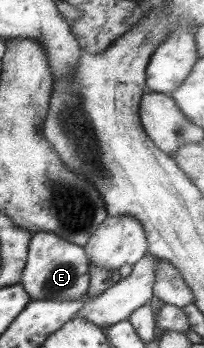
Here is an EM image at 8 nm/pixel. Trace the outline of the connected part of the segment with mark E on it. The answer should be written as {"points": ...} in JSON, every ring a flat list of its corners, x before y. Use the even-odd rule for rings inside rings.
{"points":[[34,232,28,244,28,256,20,284,31,298,37,300,81,300,87,290,87,253,83,247,63,240,52,232]]}

